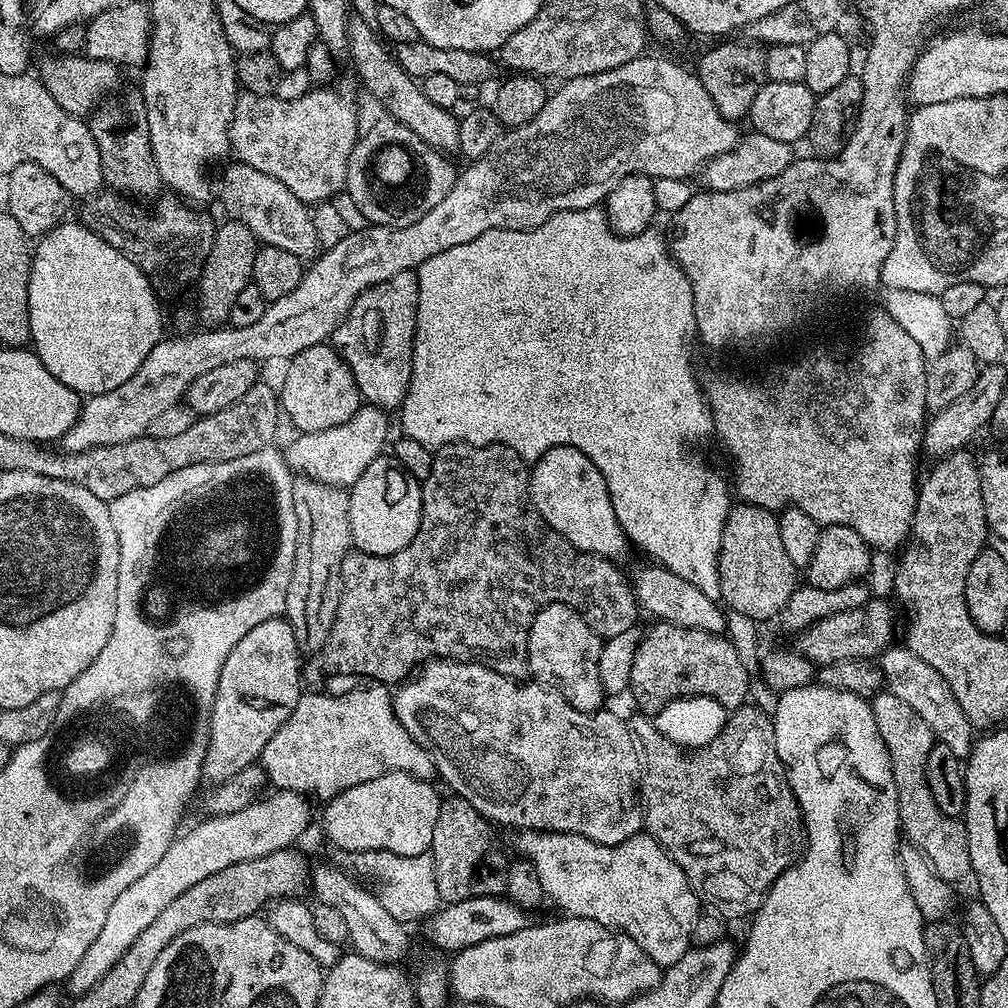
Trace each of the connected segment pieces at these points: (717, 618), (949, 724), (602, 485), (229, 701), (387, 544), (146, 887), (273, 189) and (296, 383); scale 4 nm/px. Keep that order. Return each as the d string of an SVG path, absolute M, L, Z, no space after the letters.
M655 562L644 563L648 564L630 572L632 592L636 596L637 605L643 611L645 608L650 615L656 616L652 618L665 624L677 624L683 628L697 628L703 632L717 634L725 631L723 629L725 609L717 601L706 598L706 594L702 594L698 586L690 586L690 582L678 578L678 574L674 574L669 568L662 568Z
M890 646L878 657L878 667L884 673L887 691L892 692L894 698L902 698L906 706L911 706L914 714L920 715L922 722L930 726L933 737L939 743L950 746L953 754L966 758L972 753L974 729L962 706L958 706L958 698L954 698L950 686L946 686L946 680L938 674L938 670L934 670L934 666L930 666L930 662L922 662L922 658L918 658L918 654L911 652L907 646L896 647Z
M574 446L550 449L541 460L531 465L528 492L540 517L578 550L616 562L630 549L628 535L614 514L610 490L606 490L606 478L602 478L598 466L594 466L582 450Z
M287 618L267 620L254 626L234 650L230 650L230 658L222 666L222 674L218 678L218 690L214 698L214 710L210 718L210 738L204 759L202 776L209 785L220 784L226 778L238 774L238 770L246 770L246 766L257 763L264 752L266 742L278 734L282 722L290 718L294 706L298 706L302 695L302 653L294 638L294 630Z
M381 454L366 470L362 478L350 485L350 534L353 545L370 555L398 554L418 534L422 518L421 481L413 478L391 455Z
M273 791L259 800L255 800L246 810L234 810L234 814L208 816L201 824L196 824L188 833L177 835L172 845L162 854L162 858L138 882L126 886L122 894L118 894L106 913L106 923L98 930L98 938L90 942L90 950L82 954L82 962L72 971L66 981L66 987L72 991L73 997L90 991L102 977L130 950L134 938L178 898L190 886L210 878L210 874L218 874L218 870L226 870L226 866L234 866L238 862L250 862L250 858L262 858L266 854L274 854L283 848L293 847L296 839L308 828L312 820L312 808L309 797L299 792Z
M232 162L220 184L218 180L218 200L219 196L227 215L244 223L261 245L278 246L278 250L286 250L301 258L317 255L321 245L309 205L290 194L278 178L270 178L270 174L262 174L262 170L254 170L249 164Z
M325 342L318 346L306 346L287 361L284 381L278 384L278 399L286 420L296 427L297 433L314 430L330 430L330 426L342 426L362 406L362 397L350 374L350 366L340 353Z

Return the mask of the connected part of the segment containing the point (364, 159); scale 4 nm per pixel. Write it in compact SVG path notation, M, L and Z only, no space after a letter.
M364 98L356 104L356 141L354 148L350 150L348 159L348 173L344 179L346 193L352 199L352 204L365 216L368 224L385 224L391 228L401 228L410 226L422 218L422 214L430 214L446 194L454 186L458 175L458 168L451 164L449 157L445 153L436 151L414 130L402 126L382 106L382 102L371 98Z

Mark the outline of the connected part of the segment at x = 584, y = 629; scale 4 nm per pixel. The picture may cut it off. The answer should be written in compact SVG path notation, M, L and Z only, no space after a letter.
M551 604L540 610L528 635L528 670L539 683L557 691L570 706L595 712L606 700L596 660L602 638L576 608Z

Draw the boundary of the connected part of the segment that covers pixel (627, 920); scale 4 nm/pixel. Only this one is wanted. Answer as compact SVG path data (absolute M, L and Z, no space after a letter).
M520 830L515 835L516 848L520 851L517 853L530 862L534 862L534 870L538 870L538 879L542 882L542 890L545 897L549 901L553 900L561 908L561 913L577 916L578 918L597 920L602 926L615 928L618 932L624 932L630 938L634 938L634 942L638 942L638 946L642 946L642 950L646 950L646 954L650 954L650 958L654 958L654 962L658 962L661 969L669 968L671 964L678 962L678 958L682 958L682 954L686 954L689 948L693 947L692 931L694 930L694 922L702 911L701 901L698 899L696 893L692 891L690 885L688 885L686 874L680 869L678 862L674 862L672 855L652 836L637 834L621 844L606 846L605 844L596 844L590 838L582 838L573 832L533 832L531 830Z

